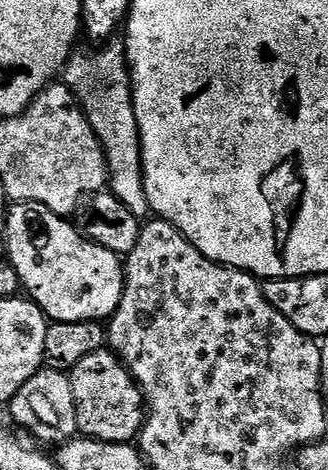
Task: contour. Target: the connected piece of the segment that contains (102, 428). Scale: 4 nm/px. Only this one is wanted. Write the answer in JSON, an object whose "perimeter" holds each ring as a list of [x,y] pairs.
{"perimeter":[[[105,347],[86,355],[70,371],[74,397],[76,399],[76,419],[81,430],[89,438],[98,441],[118,441],[128,443],[143,429],[146,420],[146,398],[143,389],[136,383],[128,366]]]}

